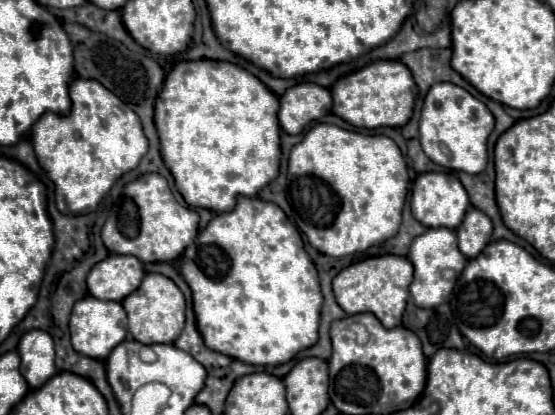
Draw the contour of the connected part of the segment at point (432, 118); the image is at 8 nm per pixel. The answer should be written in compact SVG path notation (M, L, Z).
M440 82L426 94L420 116L420 144L432 162L456 172L480 174L488 162L486 140L492 130L494 116L464 88L450 82Z

